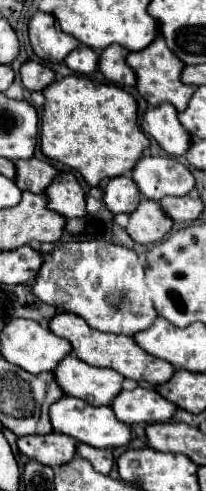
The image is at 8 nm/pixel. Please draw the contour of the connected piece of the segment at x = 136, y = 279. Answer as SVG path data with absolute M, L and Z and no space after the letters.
M103 240L69 242L53 250L35 278L33 292L43 302L85 318L89 326L101 332L135 336L147 330L157 318L139 256L125 246Z

